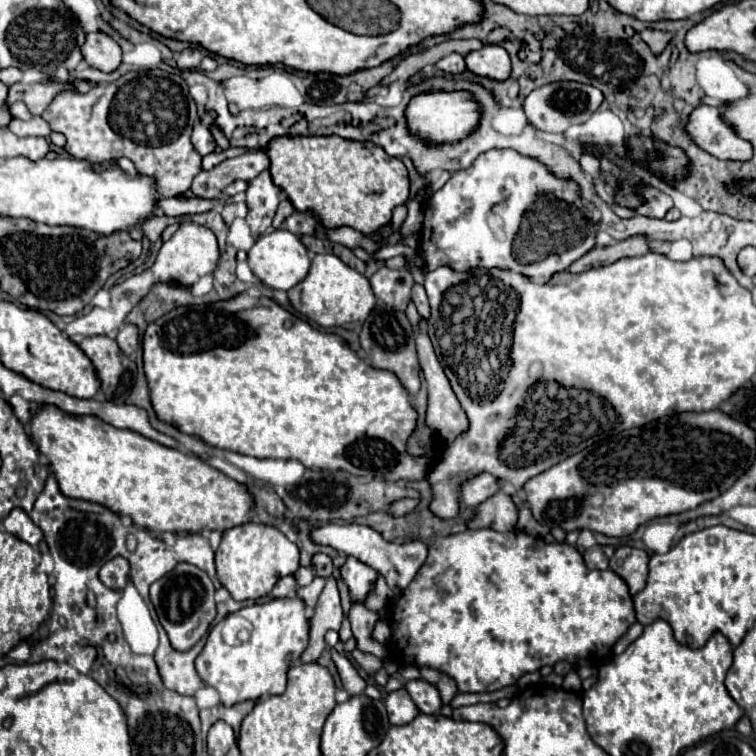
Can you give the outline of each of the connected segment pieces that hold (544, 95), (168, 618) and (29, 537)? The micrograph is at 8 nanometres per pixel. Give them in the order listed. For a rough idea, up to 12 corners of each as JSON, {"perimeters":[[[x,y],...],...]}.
{"perimeters":[[[553,82],[523,104],[531,126],[565,132],[601,106],[603,94],[579,82]],[[177,564],[151,602],[175,650],[189,650],[215,618],[207,572]],[[11,510],[3,526],[31,546],[43,540],[41,528],[23,510]]]}

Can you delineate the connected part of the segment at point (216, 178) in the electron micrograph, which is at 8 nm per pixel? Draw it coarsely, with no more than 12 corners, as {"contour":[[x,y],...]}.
{"contour":[[265,150],[223,160],[193,180],[199,198],[221,196],[235,180],[269,170]]}

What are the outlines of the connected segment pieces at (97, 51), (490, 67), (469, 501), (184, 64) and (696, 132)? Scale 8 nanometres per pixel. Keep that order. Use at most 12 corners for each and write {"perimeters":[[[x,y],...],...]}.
{"perimeters":[[[103,32],[87,34],[81,52],[89,66],[113,72],[119,44]],[[483,46],[465,56],[467,70],[503,82],[511,76],[509,54]],[[479,474],[463,484],[463,504],[477,508],[499,492],[499,480]],[[185,48],[177,56],[179,70],[199,68],[201,52]],[[721,108],[693,110],[687,132],[719,160],[747,162],[753,146]]]}

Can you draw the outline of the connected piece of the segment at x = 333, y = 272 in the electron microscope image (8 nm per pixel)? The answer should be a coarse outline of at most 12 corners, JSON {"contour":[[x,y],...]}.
{"contour":[[317,254],[293,308],[319,326],[359,330],[375,308],[369,280]]}

